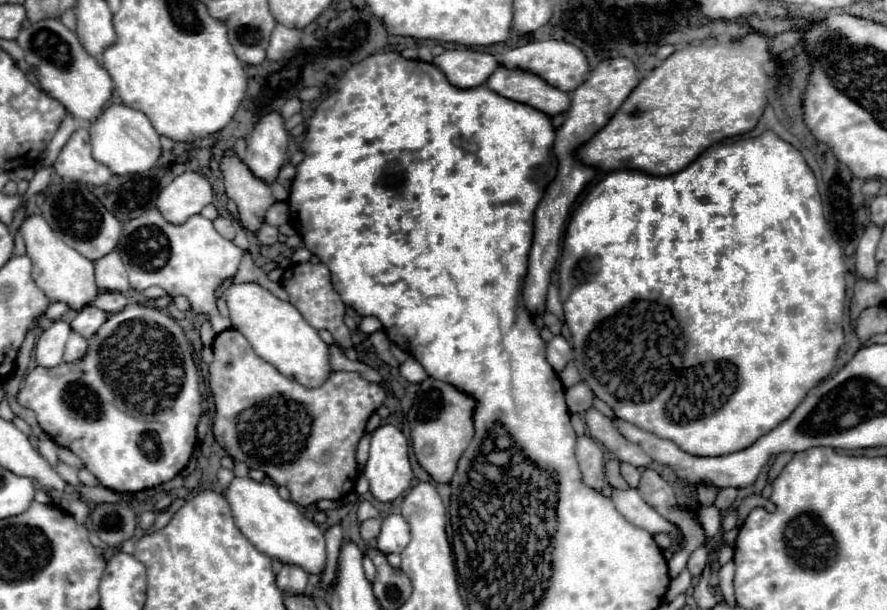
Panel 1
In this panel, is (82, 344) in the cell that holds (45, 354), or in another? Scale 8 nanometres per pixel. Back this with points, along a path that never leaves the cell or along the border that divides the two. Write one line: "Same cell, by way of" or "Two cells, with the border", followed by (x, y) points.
Two cells, with the border (63, 362), (64, 349), (66, 348), (66, 343), (68, 342), (68, 339), (70, 338), (72, 331)

